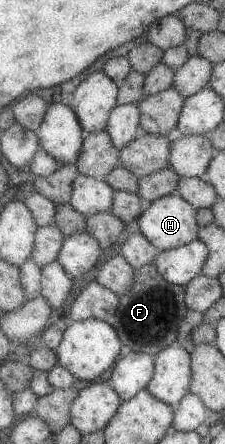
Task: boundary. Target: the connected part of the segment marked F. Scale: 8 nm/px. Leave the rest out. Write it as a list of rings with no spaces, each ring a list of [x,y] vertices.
[[[147,264],[133,271],[132,287],[118,299],[115,316],[121,346],[132,349],[131,352],[143,352],[155,356],[162,349],[174,344],[178,325],[187,313],[183,303],[184,286],[167,283],[158,275],[153,264]]]

